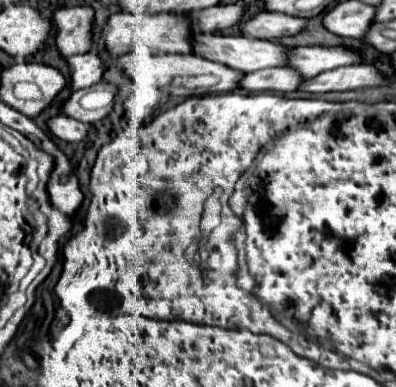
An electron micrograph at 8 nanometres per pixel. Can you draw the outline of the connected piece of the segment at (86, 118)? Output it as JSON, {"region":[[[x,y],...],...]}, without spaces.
{"region":[[[77,90],[77,92],[73,92],[71,98],[63,104],[61,114],[69,116],[69,118],[75,118],[75,120],[79,120],[79,122],[87,122],[87,124],[99,122],[101,118],[105,118],[105,116],[111,112],[113,106],[105,106],[105,108],[99,108],[99,110],[85,110],[85,108],[81,108],[81,104],[79,104],[79,100],[85,96],[85,92],[87,92],[87,90]]]}

